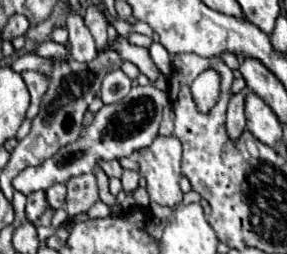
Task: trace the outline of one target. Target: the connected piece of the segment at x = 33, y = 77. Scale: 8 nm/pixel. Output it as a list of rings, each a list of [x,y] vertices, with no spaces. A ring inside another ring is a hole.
[[[22,71],[22,79],[28,85],[28,91],[30,91],[30,97],[32,97],[26,117],[34,119],[38,115],[42,97],[46,95],[46,85],[50,85],[50,77],[46,77],[44,73],[38,73],[38,71]]]

